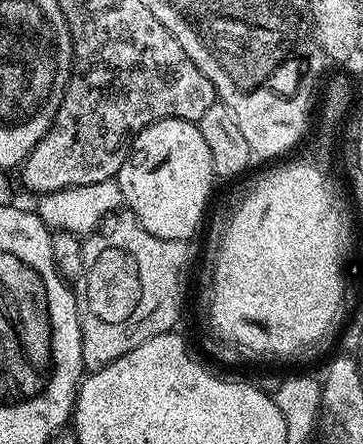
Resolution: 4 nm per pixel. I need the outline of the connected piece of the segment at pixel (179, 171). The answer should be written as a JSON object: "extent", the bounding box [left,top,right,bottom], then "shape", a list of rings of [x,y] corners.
{"extent":[114,118,214,240],"shape":[[[177,118],[150,124],[133,138],[128,158],[114,181],[120,186],[123,205],[132,209],[131,217],[146,232],[162,240],[195,239],[214,183],[210,148],[202,140],[199,125]]]}

